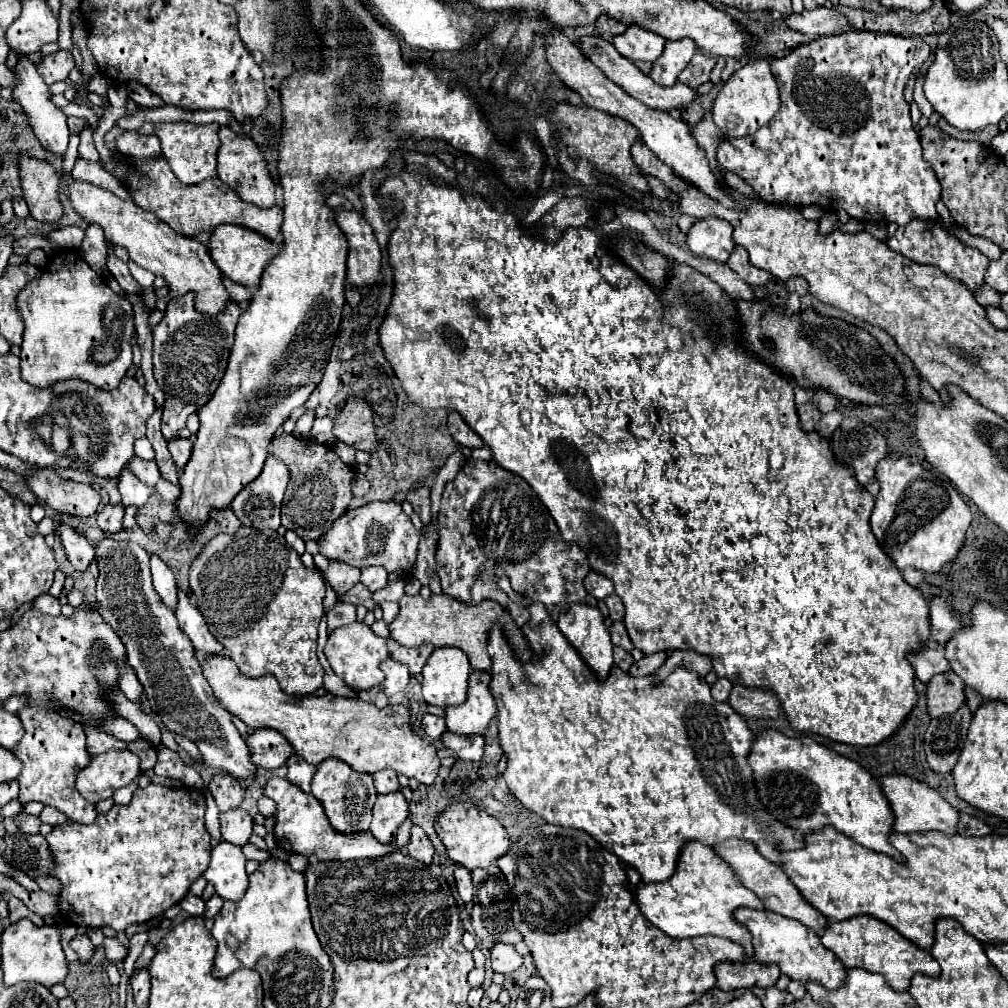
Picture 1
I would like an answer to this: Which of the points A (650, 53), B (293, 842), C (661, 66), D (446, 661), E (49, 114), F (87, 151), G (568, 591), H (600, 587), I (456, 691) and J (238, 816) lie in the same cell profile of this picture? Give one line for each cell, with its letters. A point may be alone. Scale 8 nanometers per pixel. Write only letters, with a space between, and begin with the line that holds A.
A
B
C
D I
E
F
G
H
J

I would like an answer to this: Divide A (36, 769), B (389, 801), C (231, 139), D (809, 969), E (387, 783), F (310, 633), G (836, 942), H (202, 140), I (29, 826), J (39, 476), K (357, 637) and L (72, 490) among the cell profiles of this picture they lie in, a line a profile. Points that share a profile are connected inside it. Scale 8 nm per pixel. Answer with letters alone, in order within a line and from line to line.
A
B
C
D
E
F
G
H
I
J L
K

